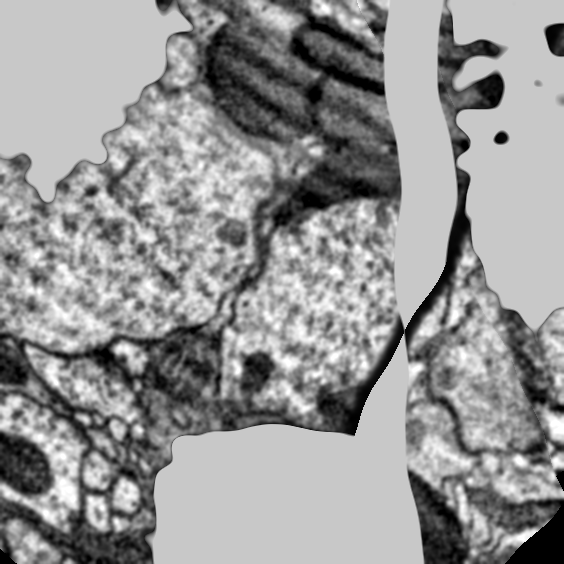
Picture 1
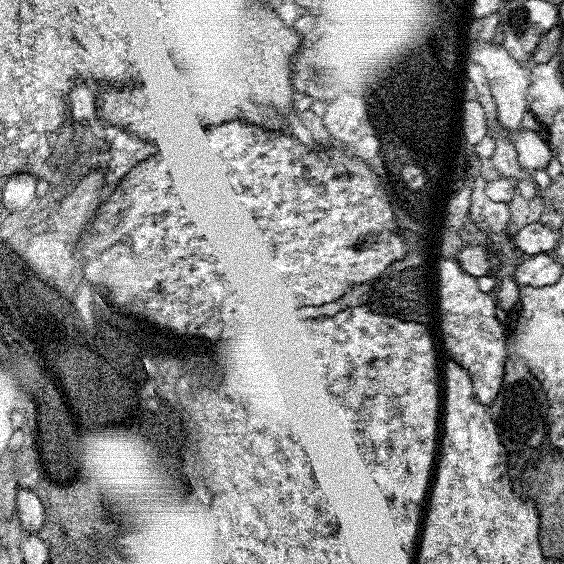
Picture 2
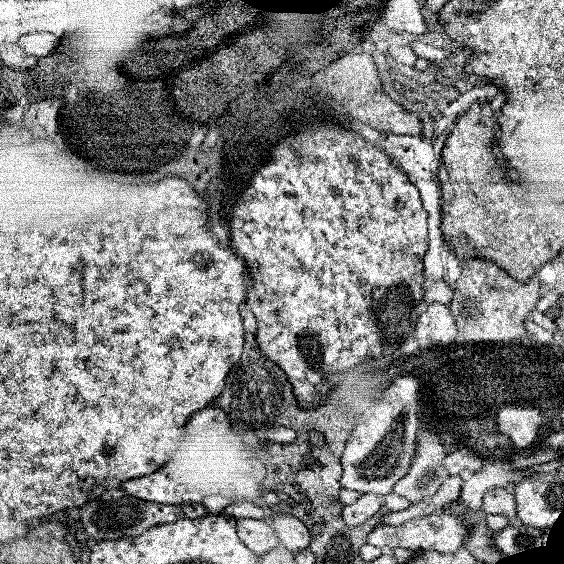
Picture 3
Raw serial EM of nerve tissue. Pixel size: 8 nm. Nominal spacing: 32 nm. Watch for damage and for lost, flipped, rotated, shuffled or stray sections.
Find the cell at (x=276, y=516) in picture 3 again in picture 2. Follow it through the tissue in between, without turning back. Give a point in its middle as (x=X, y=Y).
(x=538, y=237)

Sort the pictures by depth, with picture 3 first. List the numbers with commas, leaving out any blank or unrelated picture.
3, 1, 2

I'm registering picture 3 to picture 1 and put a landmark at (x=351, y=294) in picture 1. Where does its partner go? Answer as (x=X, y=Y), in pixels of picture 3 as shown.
(x=323, y=227)

